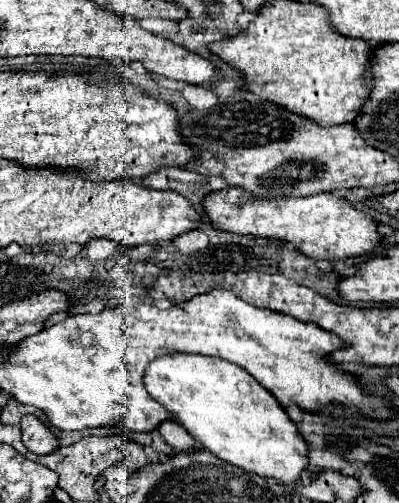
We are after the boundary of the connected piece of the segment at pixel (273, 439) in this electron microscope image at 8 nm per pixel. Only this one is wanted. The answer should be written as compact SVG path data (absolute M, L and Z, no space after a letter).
M164 354L148 364L144 386L148 394L174 416L174 422L184 426L194 440L198 440L208 452L228 464L234 464L258 476L272 476L284 484L296 482L300 478L300 472L308 466L308 446L280 402L268 390L264 390L264 386L260 386L246 370L228 360L200 354Z

